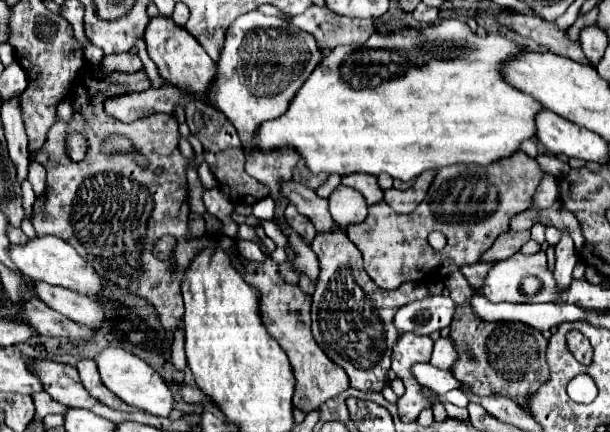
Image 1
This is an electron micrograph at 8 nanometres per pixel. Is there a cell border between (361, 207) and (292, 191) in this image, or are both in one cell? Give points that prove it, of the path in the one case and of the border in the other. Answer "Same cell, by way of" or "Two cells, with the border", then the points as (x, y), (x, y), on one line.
Two cells, with the border (327, 198), (329, 200), (329, 211), (332, 215), (332, 218), (334, 219), (335, 225)

